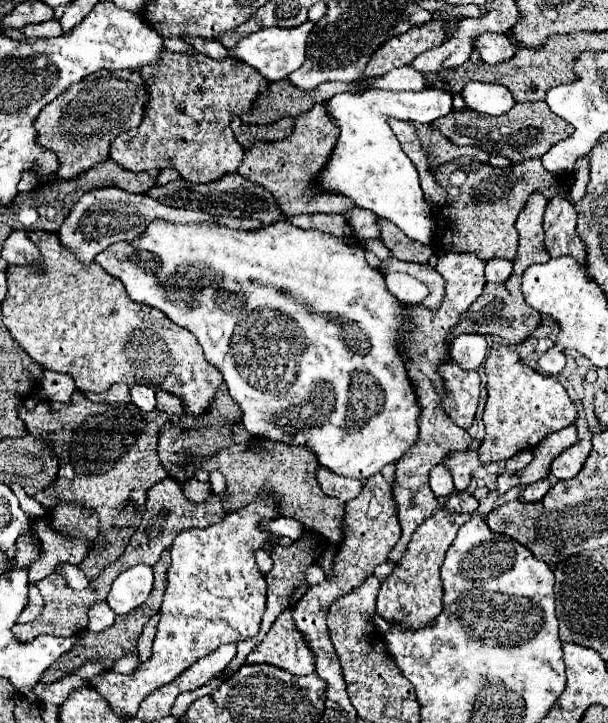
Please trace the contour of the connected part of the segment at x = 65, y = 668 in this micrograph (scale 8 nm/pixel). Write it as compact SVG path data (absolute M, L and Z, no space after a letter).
M165 550L165 552L161 554L159 562L153 566L153 570L155 570L155 584L153 584L151 596L149 596L139 608L135 608L135 612L129 612L127 616L117 616L117 618L115 618L115 624L109 626L107 630L103 630L103 632L91 632L91 630L83 632L83 636L81 636L81 640L75 644L75 648L73 648L71 652L67 652L67 656L61 656L47 672L43 672L43 682L51 682L51 680L57 680L57 678L63 678L65 674L69 674L71 670L79 668L81 664L85 664L85 662L89 662L89 660L101 660L105 668L111 668L111 664L113 664L117 658L121 658L121 656L127 654L127 652L135 652L137 638L139 638L139 634L141 634L145 622L147 622L153 614L157 614L159 608L161 608L161 600L163 600L163 592L165 592L165 584L167 584L167 568L169 568L169 550Z

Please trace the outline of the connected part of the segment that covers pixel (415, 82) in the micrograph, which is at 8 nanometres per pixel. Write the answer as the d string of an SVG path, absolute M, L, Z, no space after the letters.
M399 68L399 70L391 70L385 76L373 80L375 88L381 90L397 90L397 92L405 92L405 90L425 90L427 82L423 78L423 74L419 74L413 68Z

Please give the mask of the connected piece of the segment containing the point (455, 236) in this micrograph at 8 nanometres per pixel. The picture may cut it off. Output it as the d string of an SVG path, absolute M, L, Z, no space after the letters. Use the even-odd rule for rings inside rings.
M539 158L511 164L505 170L481 162L445 162L431 168L429 172L433 174L435 182L447 190L447 202L437 210L437 244L419 244L405 236L403 230L399 230L393 222L383 218L377 220L381 240L399 260L427 264L433 256L439 256L441 252L473 252L485 262L491 258L513 260L519 240L515 218L527 202L529 194L539 190L547 200L551 200L561 188L561 178L549 174ZM453 170L463 170L467 174L467 180L459 188L449 186L447 178Z

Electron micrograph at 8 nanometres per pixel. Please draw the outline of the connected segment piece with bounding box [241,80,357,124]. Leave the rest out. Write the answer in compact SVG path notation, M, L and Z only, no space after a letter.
M279 80L269 84L269 94L259 96L253 104L251 114L245 114L241 120L249 124L271 124L285 116L299 116L311 110L313 104L329 100L339 92L355 92L355 84L345 82L325 82L319 88L305 92L295 88L289 80Z

